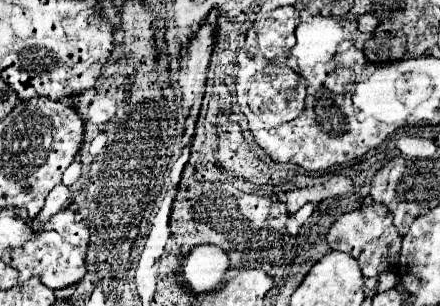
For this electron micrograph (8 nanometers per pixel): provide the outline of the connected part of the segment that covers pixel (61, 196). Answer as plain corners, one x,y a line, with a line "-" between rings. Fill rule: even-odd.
63,184
55,186
55,188
49,192
49,196
47,196
47,202
45,202
41,214
33,220
33,230
37,230
37,226
41,226
41,222
45,222
45,220
49,220
53,214
57,214
57,210
67,208
67,206
69,206
69,196
71,196
71,192
69,192
67,186
63,186

